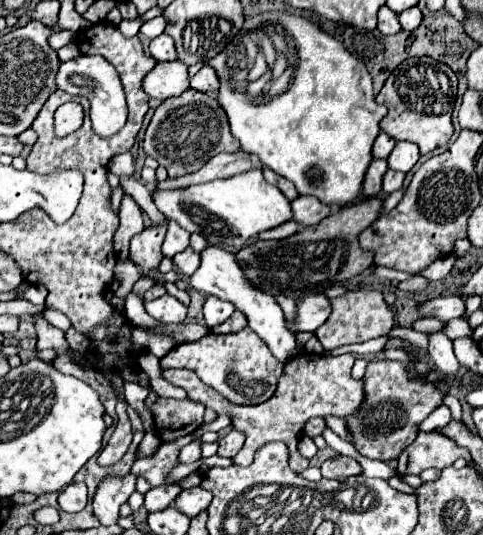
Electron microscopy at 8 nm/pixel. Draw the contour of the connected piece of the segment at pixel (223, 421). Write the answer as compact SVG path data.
M219 415L213 422L204 423L194 431L193 441L200 439L205 432L219 432L230 424L231 419L228 415Z

